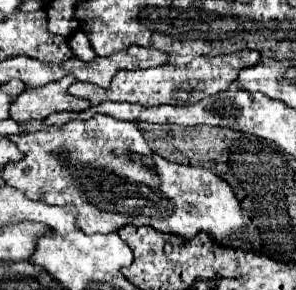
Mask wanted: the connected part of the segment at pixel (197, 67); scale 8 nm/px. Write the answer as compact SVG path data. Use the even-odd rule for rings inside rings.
M243 49L237 53L229 53L229 55L221 55L221 57L199 57L193 59L187 65L159 65L159 67L151 67L151 69L137 69L137 71L119 71L109 89L91 85L91 83L73 83L69 87L71 95L89 99L91 105L101 103L101 101L129 101L129 103L141 103L141 105L187 105L187 103L197 103L199 99L207 97L207 95L217 95L219 91L227 91L229 83L237 79L237 73L249 65L255 65L261 61L261 55L257 51L251 49Z

